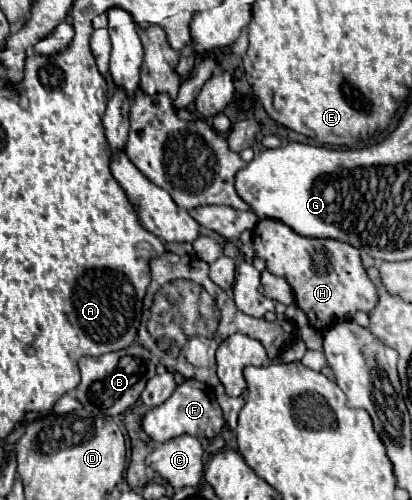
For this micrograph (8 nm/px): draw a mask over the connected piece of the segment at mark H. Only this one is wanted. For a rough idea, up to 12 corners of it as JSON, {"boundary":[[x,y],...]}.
{"boundary":[[277,219],[257,255],[319,331],[377,303],[359,249]]}

